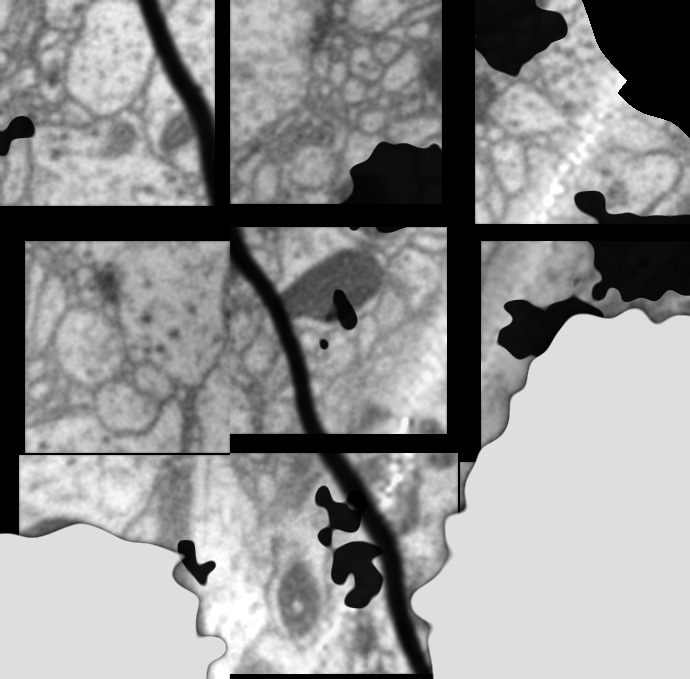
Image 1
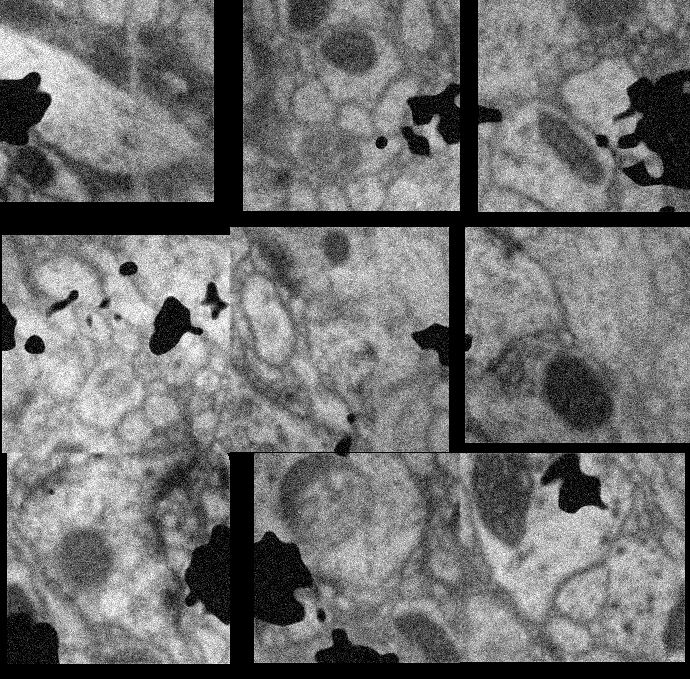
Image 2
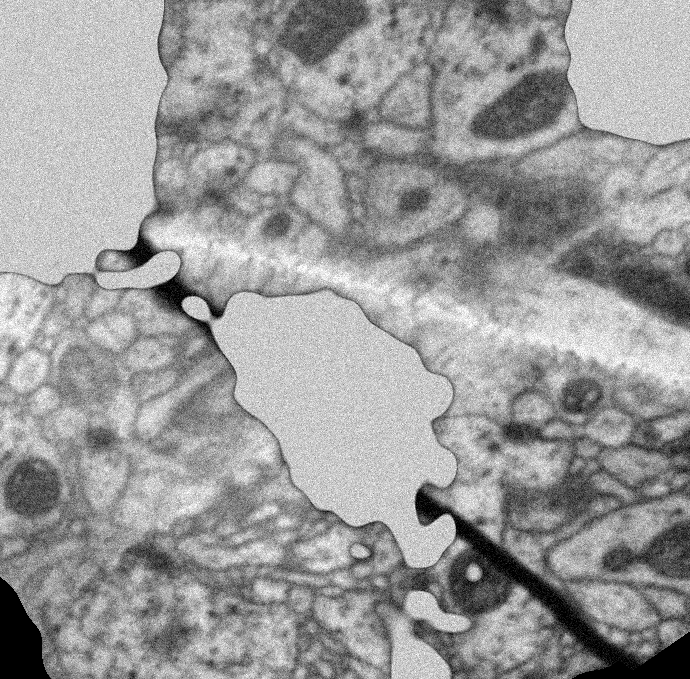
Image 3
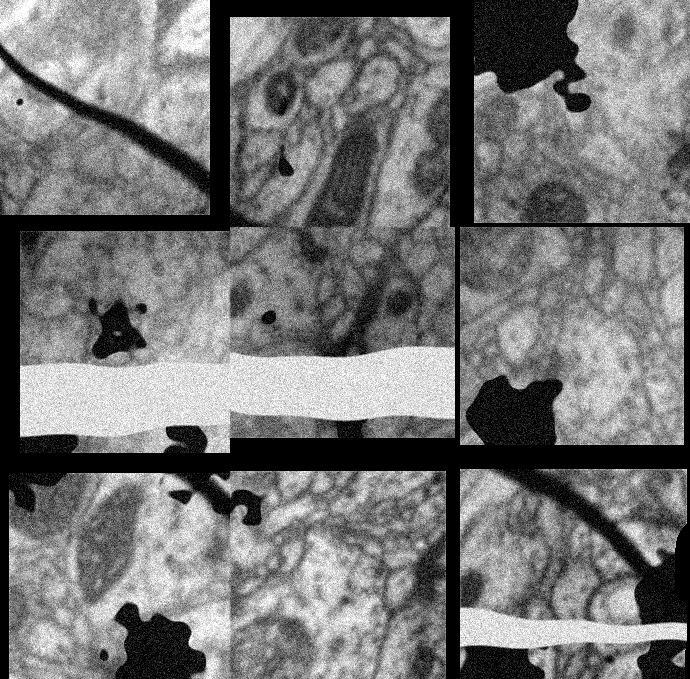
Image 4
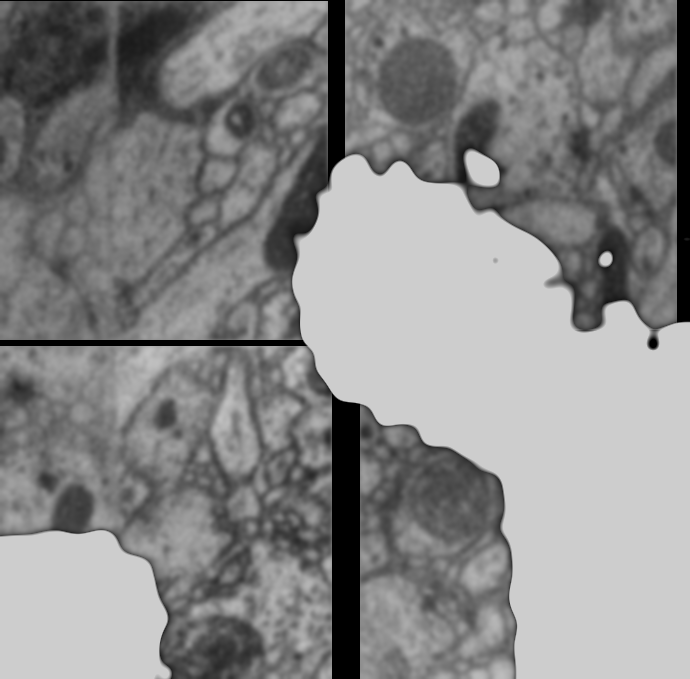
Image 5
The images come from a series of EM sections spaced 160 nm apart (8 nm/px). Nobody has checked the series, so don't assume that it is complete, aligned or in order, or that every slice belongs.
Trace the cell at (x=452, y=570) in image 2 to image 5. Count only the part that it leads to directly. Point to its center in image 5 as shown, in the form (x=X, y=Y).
(x=373, y=549)

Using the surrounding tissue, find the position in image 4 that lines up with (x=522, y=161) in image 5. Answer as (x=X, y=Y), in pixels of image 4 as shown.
(x=146, y=567)

